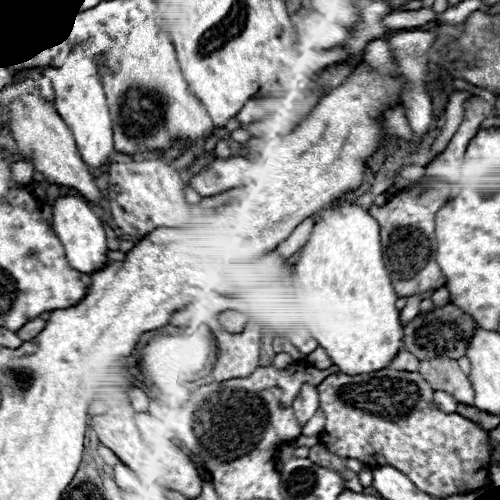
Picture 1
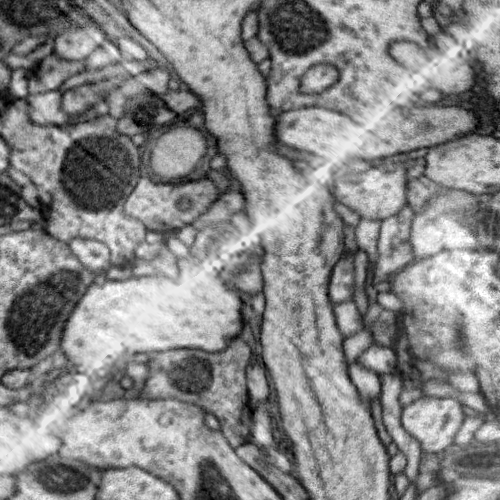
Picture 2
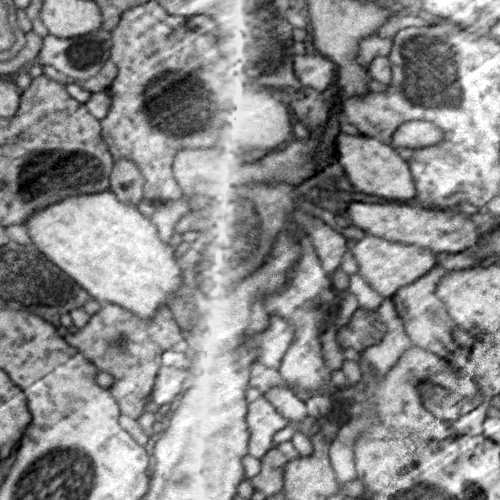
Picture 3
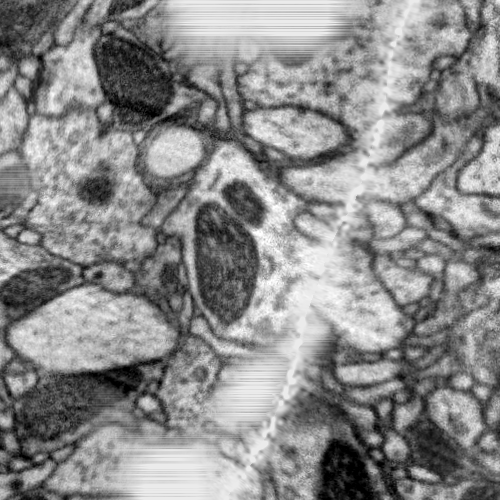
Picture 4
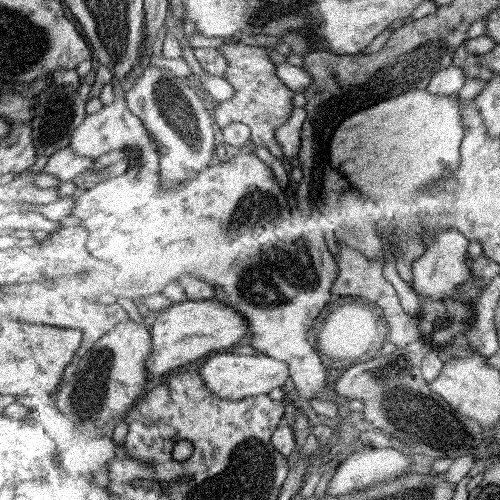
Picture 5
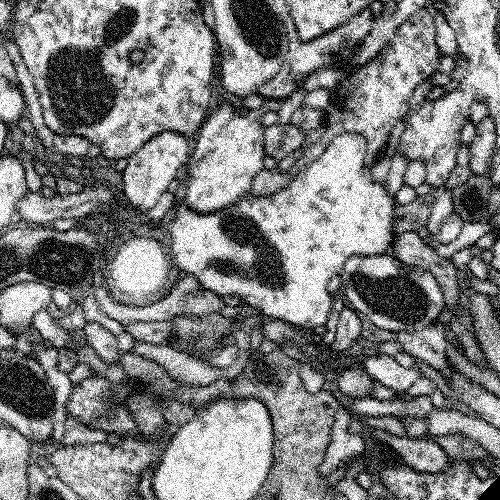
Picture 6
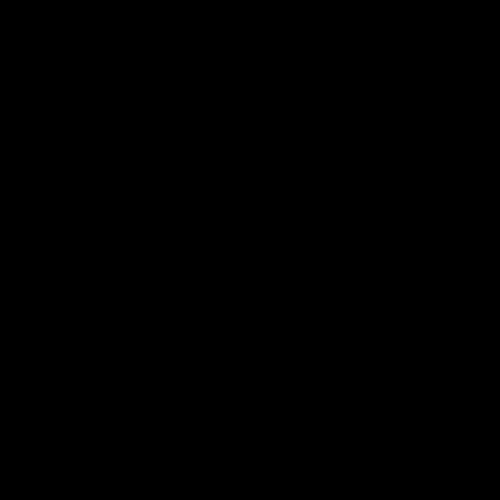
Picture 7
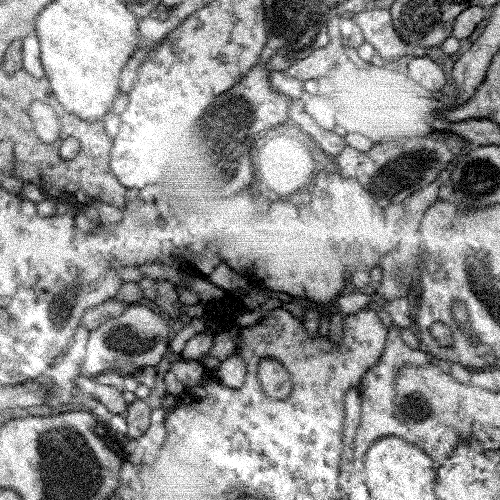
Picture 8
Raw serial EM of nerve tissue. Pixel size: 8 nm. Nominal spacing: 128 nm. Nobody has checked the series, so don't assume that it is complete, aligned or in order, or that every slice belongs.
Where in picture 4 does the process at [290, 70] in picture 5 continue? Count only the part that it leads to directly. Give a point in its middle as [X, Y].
[148, 403]

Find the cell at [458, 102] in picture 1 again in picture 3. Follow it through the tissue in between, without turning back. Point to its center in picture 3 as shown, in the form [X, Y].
[169, 381]

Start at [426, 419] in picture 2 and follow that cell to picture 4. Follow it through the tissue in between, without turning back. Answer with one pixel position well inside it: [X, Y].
[458, 415]

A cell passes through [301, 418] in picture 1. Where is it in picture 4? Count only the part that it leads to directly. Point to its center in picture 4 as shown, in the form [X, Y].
[110, 274]

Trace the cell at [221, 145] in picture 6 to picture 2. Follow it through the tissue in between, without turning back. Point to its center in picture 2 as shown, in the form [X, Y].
[431, 125]

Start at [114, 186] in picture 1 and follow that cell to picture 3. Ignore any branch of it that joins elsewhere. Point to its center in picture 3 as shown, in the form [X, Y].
[386, 267]

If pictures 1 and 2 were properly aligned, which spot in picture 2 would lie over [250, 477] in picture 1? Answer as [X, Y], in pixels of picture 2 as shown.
[38, 169]

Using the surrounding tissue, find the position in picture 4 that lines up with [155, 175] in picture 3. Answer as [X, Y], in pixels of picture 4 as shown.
[119, 245]

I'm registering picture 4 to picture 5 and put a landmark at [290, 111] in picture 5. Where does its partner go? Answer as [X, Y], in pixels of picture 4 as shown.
[173, 379]

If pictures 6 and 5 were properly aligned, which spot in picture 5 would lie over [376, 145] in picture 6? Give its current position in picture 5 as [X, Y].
[73, 237]

